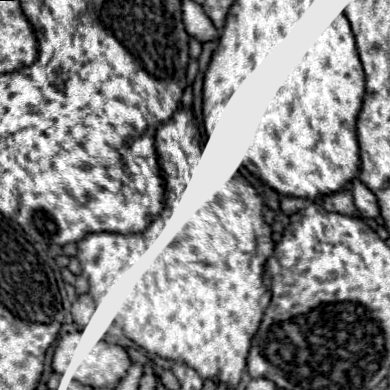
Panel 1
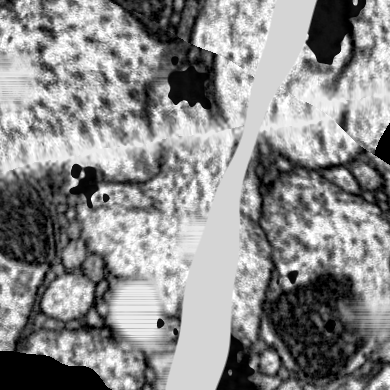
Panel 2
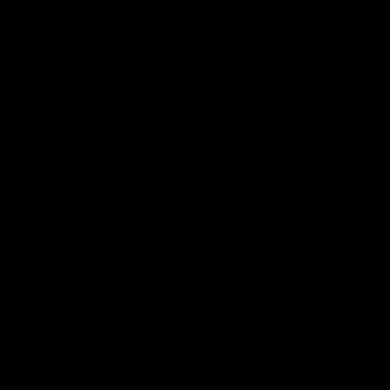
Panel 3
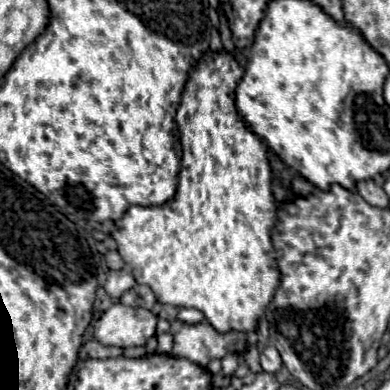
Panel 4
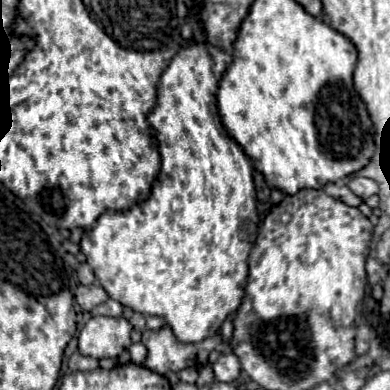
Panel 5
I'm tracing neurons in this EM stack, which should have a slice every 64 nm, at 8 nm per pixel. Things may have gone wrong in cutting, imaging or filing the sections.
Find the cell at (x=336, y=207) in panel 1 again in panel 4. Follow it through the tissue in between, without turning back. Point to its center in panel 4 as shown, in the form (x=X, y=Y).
(x=372, y=193)

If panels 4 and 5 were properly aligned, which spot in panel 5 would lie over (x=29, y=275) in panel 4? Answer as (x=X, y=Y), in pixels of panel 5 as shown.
(x=12, y=293)

